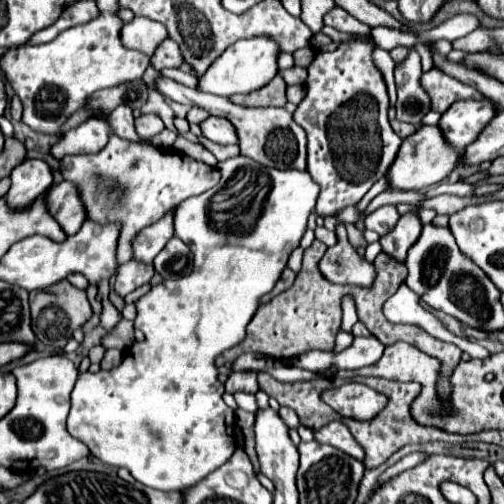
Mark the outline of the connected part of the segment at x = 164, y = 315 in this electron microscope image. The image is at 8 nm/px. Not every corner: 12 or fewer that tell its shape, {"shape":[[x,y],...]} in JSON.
{"shape":[[246,156],[176,210],[194,272],[84,372],[66,430],[156,490],[236,450],[214,360],[316,206]]}

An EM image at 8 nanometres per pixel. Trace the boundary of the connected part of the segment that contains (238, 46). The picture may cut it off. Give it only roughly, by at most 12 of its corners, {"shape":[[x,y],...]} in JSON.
{"shape":[[270,36],[232,44],[198,80],[198,90],[232,96],[278,74]]}

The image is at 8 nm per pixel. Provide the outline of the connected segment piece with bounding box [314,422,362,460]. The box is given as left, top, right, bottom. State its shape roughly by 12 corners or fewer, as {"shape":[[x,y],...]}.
{"shape":[[342,422],[316,430],[318,442],[362,460],[350,430]]}

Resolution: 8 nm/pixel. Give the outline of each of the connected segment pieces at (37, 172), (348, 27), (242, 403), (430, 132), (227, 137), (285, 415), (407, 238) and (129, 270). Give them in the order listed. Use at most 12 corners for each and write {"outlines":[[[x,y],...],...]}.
{"outlines":[[[28,158],[12,170],[12,208],[32,204],[50,188],[52,170]],[[338,6],[324,16],[324,24],[346,34],[370,34],[358,22]],[[236,392],[238,406],[252,412],[256,406],[254,394]],[[420,126],[388,170],[392,188],[424,190],[460,164],[440,126]],[[210,116],[200,124],[206,138],[218,144],[238,144],[228,118]],[[280,407],[279,414],[289,429],[298,429],[300,420],[292,409]],[[416,210],[402,214],[398,224],[380,238],[382,250],[404,262],[420,236]],[[140,260],[118,270],[114,292],[124,298],[148,284],[154,266]]]}

